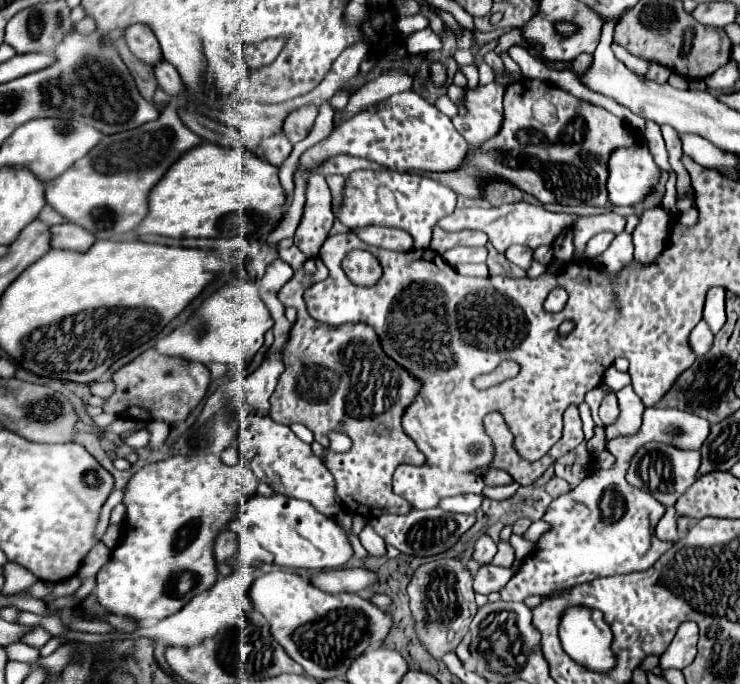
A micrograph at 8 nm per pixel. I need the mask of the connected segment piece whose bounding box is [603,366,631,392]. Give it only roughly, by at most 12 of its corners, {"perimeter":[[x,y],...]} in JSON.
{"perimeter":[[613,366],[605,372],[603,384],[611,390],[627,386],[629,374],[615,370]]}

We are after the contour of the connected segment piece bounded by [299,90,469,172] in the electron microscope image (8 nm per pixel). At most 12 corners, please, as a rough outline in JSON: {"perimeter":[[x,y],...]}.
{"perimeter":[[409,90],[337,126],[299,164],[335,154],[395,172],[453,172],[469,144]]}

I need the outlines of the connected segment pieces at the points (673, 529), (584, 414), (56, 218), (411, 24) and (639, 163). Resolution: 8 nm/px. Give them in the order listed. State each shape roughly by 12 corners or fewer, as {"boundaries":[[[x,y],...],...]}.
{"boundaries":[[[665,510],[655,532],[661,540],[677,540],[677,512]],[[586,402],[578,406],[584,439],[594,435],[595,423]],[[49,204],[41,210],[39,220],[49,226],[67,222]],[[405,16],[397,20],[403,38],[429,26],[425,16]],[[647,142],[609,160],[609,202],[635,206],[655,190]]]}

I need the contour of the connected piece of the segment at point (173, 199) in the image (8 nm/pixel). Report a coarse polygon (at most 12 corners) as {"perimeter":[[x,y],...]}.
{"perimeter":[[203,142],[149,194],[135,236],[265,240],[279,168]]}

